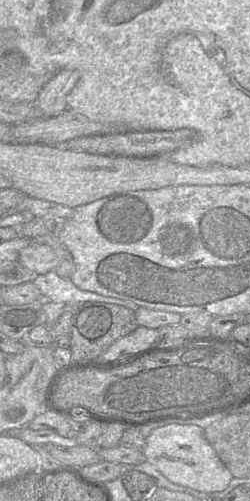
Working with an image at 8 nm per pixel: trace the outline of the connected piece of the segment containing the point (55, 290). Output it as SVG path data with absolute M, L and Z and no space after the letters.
M55 270L46 274L38 275L33 283L41 292L42 304L47 302L54 303L85 303L85 302L103 302L114 305L122 305L132 310L138 308L131 301L118 299L101 294L81 290L70 279L60 277Z

